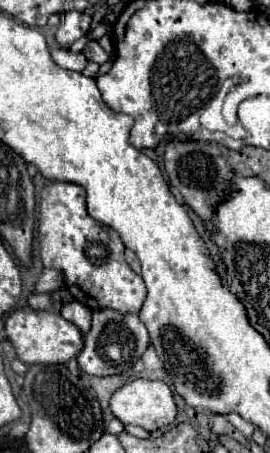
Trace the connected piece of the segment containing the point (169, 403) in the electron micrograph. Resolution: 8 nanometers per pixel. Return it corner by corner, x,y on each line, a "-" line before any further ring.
132,380
112,394
110,410
124,424
142,426
148,432
170,426
176,420
176,402
170,386
162,380

